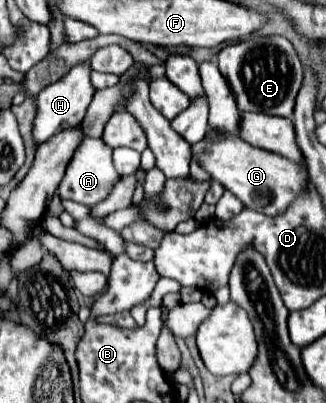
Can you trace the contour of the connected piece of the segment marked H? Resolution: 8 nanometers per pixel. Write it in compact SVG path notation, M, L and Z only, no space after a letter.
M81 61L69 69L67 75L63 75L57 83L47 85L39 95L37 95L37 117L35 117L35 127L33 127L33 137L37 143L47 141L55 133L75 127L83 121L85 111L93 99L95 87L91 85L91 65L89 61Z

